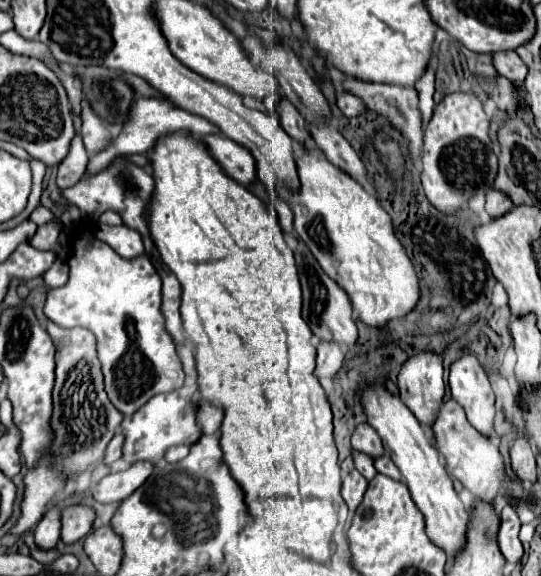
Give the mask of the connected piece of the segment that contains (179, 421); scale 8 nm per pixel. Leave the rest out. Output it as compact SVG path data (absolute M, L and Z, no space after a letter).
M180 387L172 393L156 395L130 417L130 423L122 421L120 423L120 433L124 435L122 461L126 461L128 465L138 461L150 461L156 465L164 457L168 447L194 445L200 439L196 409L192 403L194 393L196 393L196 387Z

